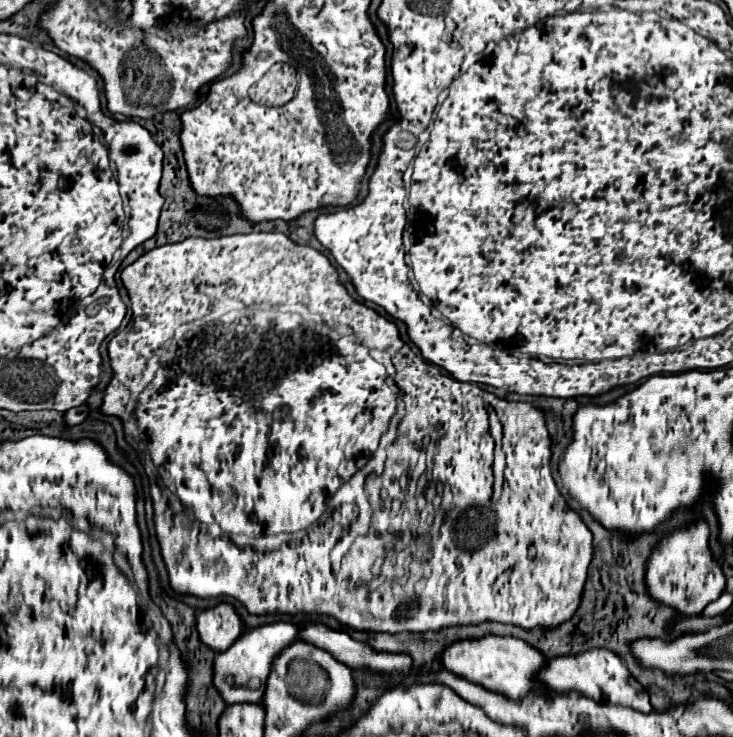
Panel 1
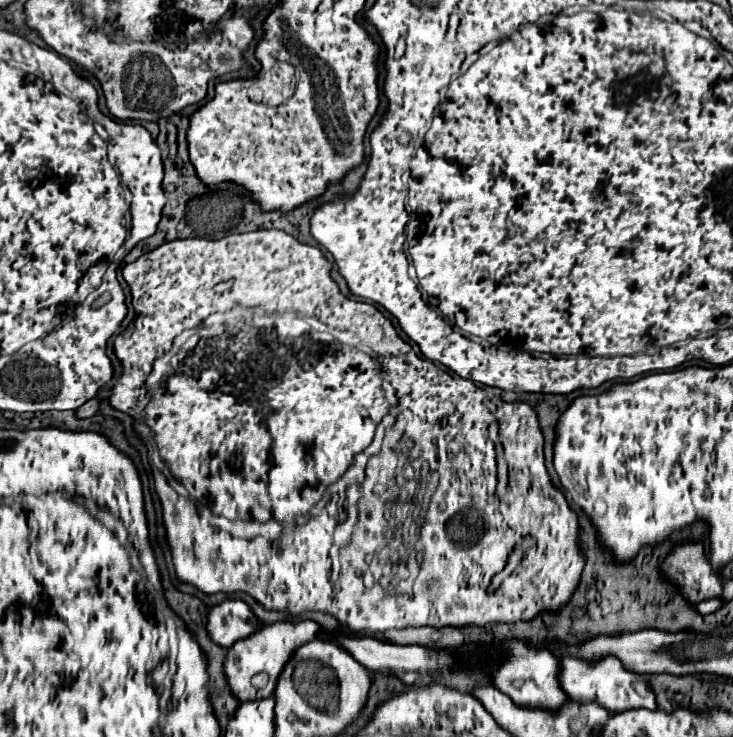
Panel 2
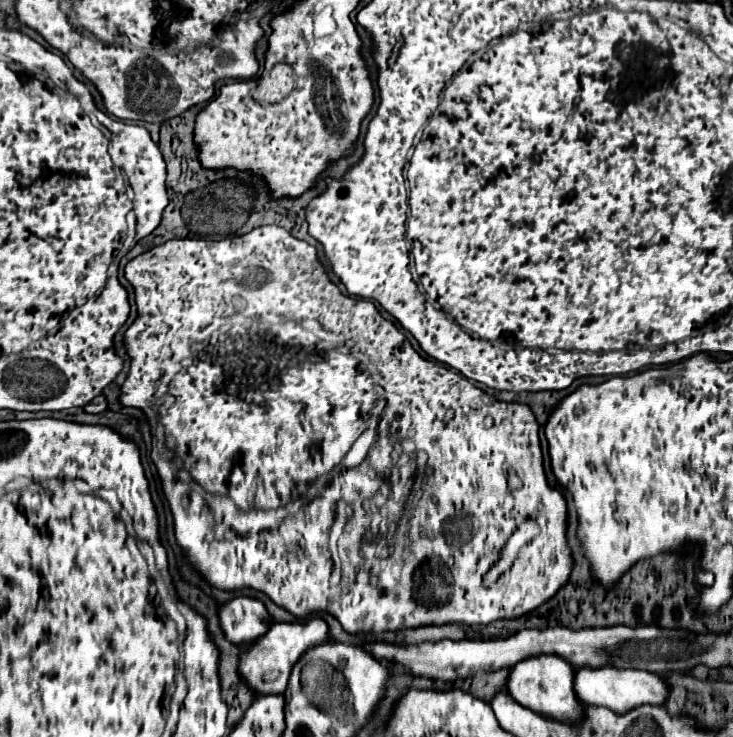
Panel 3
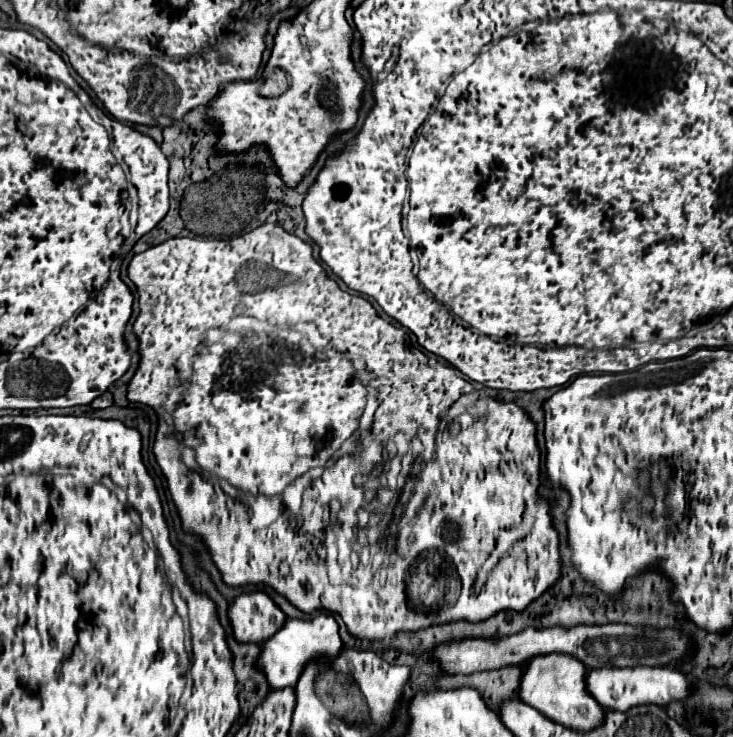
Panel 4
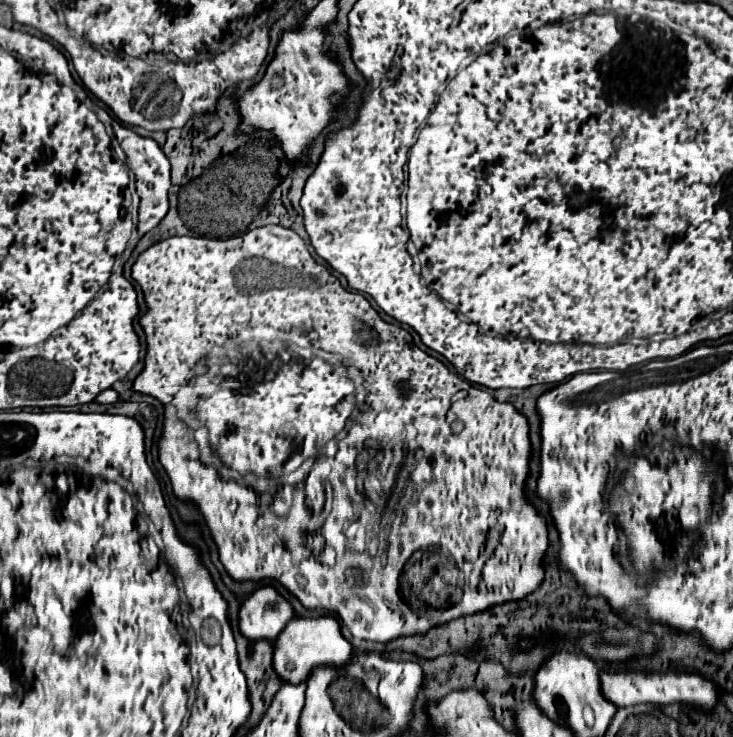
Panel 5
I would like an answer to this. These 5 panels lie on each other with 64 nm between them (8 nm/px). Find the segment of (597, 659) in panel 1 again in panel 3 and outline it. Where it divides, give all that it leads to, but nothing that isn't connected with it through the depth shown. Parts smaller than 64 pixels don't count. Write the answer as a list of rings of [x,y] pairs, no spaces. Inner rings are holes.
[[[576,668],[576,696],[584,700],[584,704],[606,706],[616,714],[624,714],[642,704],[660,706],[668,696],[668,688],[660,674],[642,672],[642,670],[626,670],[626,668]]]

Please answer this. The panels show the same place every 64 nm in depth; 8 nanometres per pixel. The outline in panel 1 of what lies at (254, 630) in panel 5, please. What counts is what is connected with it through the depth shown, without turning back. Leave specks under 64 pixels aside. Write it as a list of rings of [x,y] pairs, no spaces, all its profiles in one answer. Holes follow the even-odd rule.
[[[222,602],[198,614],[196,630],[202,644],[214,652],[222,652],[244,632],[244,626],[236,610],[230,604]]]

